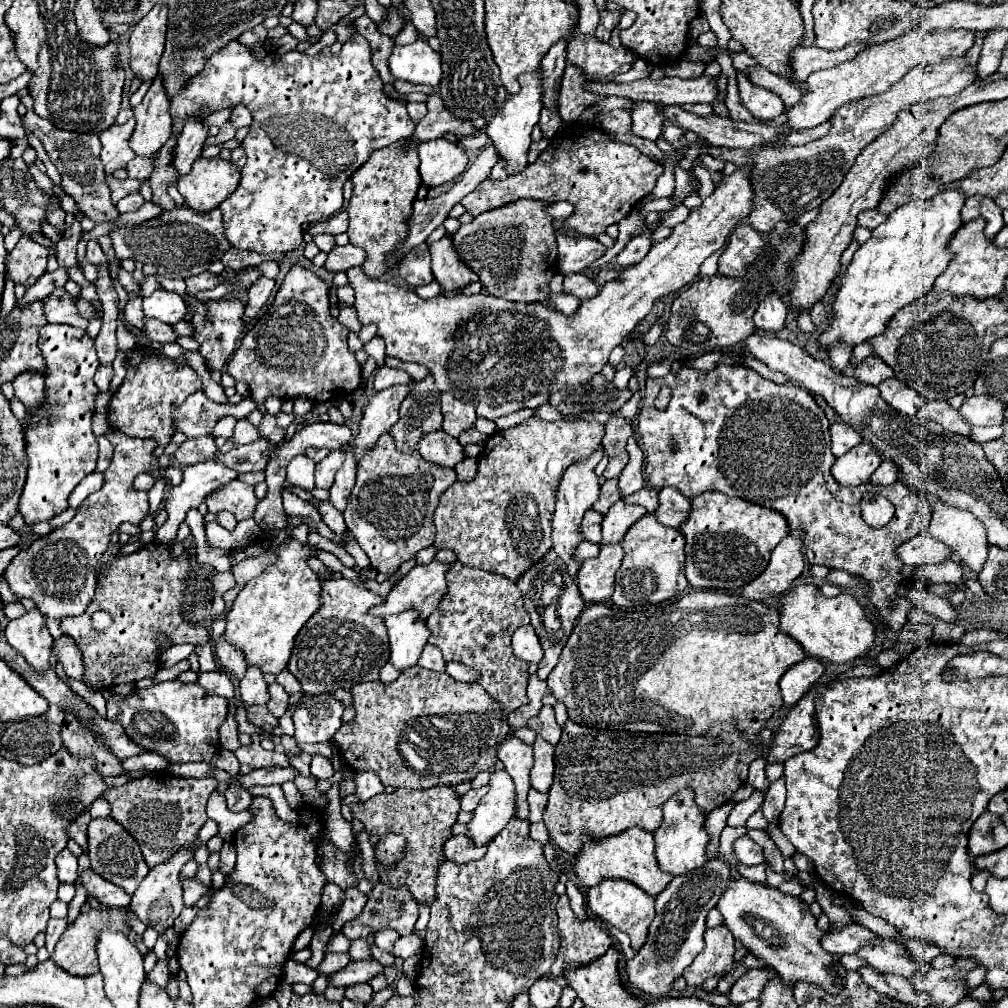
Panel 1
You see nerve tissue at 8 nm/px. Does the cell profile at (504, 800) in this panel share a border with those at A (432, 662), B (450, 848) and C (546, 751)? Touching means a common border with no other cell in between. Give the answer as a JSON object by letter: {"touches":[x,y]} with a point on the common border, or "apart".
{"A":"apart","B":{"touches":[473,842]},"C":"apart"}

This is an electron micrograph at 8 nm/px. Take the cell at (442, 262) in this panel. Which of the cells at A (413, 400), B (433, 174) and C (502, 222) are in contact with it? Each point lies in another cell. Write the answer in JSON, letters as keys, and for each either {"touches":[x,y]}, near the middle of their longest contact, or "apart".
{"A":"apart","B":"apart","C":{"touches":[462,259]}}

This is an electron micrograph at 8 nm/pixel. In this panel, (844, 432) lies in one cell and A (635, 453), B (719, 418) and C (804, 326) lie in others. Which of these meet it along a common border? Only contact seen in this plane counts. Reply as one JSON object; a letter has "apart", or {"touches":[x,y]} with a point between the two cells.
{"A":"apart","B":{"touches":[830,442]},"C":"apart"}

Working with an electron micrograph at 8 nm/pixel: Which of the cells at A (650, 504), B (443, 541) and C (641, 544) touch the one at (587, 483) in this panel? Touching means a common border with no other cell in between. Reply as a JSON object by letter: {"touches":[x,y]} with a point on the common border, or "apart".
{"A":"apart","B":{"touches":[558,486]},"C":"apart"}

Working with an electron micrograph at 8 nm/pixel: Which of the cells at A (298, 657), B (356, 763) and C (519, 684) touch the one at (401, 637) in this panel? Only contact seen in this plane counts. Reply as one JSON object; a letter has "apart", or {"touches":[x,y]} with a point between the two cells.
{"A":{"touches":[388,639]},"B":{"touches":[409,667]},"C":{"touches":[428,630]}}

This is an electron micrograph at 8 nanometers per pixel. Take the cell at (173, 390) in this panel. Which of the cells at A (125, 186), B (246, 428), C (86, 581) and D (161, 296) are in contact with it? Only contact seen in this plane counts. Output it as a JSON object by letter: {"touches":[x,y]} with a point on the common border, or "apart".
{"A":"apart","B":"apart","C":{"touches":[133,436]},"D":"apart"}

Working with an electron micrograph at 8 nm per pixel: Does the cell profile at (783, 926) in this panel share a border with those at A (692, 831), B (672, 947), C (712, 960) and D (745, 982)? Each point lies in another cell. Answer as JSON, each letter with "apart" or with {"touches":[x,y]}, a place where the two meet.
{"A":"apart","B":{"touches":[722,891]},"C":{"touches":[730,931]},"D":{"touches":[773,968]}}

